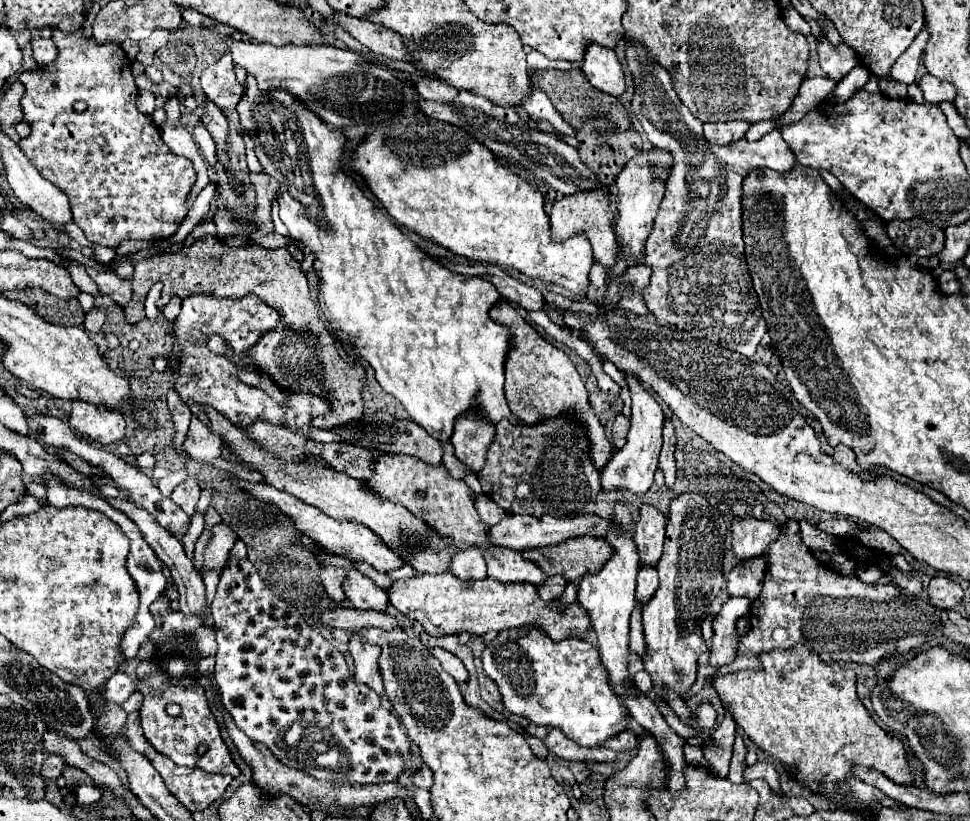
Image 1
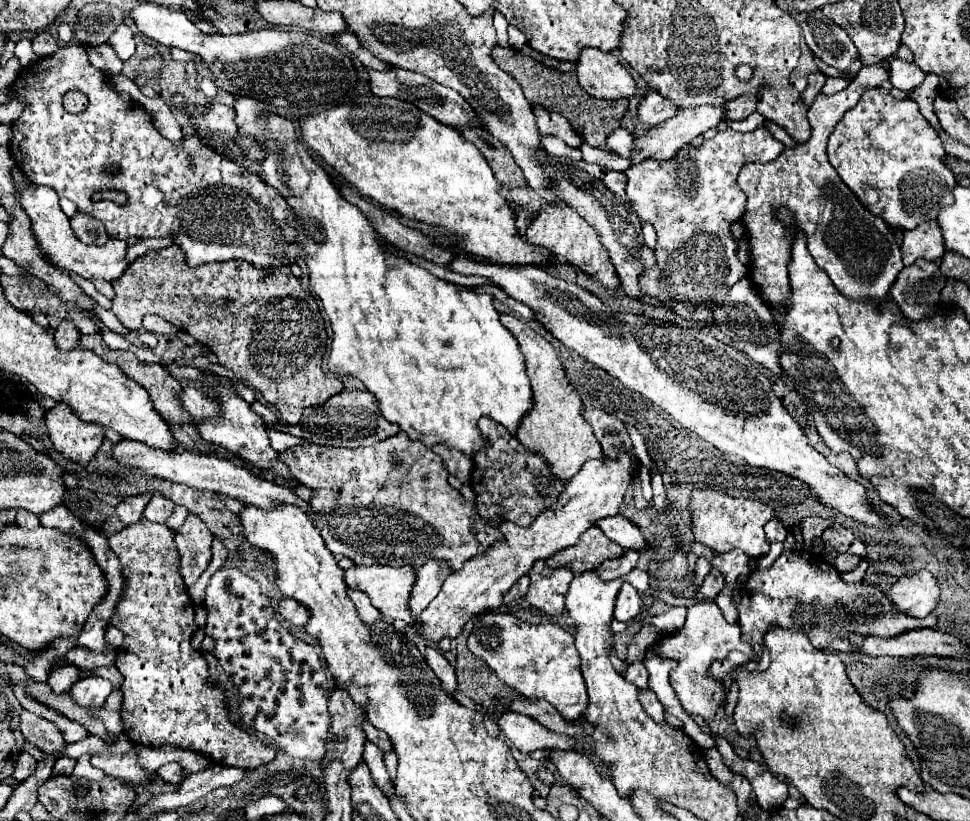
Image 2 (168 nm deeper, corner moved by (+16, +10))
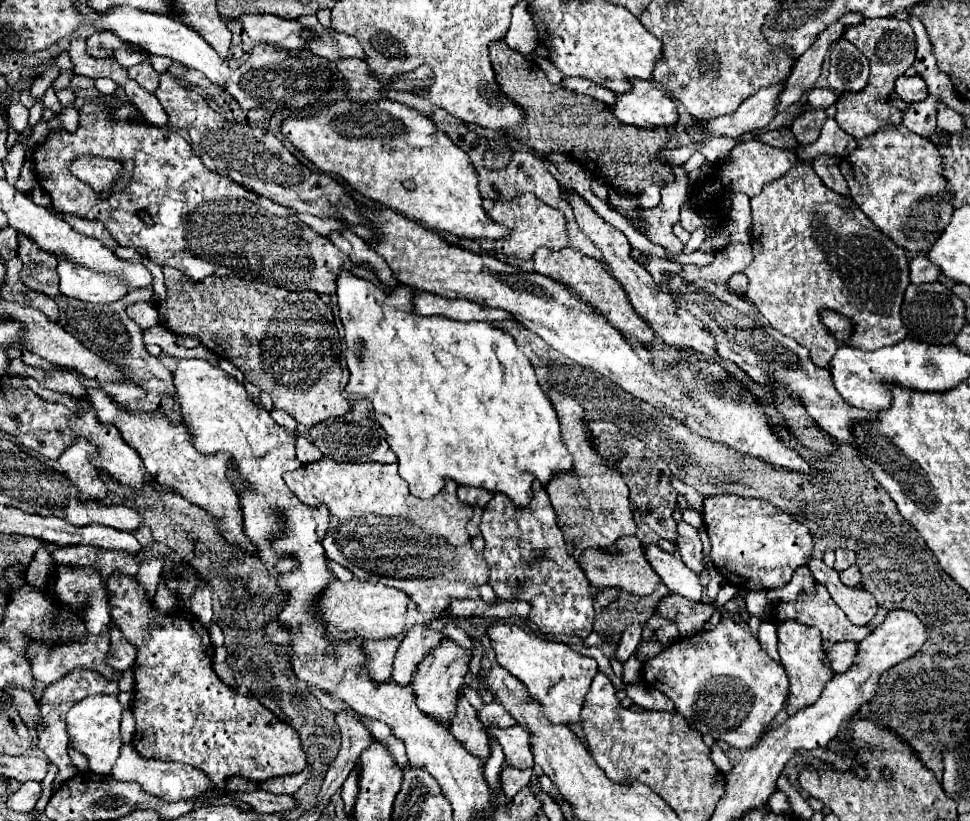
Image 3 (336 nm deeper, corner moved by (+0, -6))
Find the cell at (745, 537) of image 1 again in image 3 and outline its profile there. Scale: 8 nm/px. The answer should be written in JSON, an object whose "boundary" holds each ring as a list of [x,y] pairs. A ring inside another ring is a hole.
{"boundary":[[[732,494],[710,496],[704,500],[702,518],[712,542],[714,566],[738,590],[750,592],[786,586],[796,568],[810,562],[814,540],[808,528],[764,500]]]}

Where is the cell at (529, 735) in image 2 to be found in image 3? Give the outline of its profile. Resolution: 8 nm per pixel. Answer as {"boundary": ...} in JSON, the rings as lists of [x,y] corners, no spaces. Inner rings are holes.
{"boundary":[[[488,726],[486,734],[488,738],[492,738],[502,746],[508,766],[520,770],[534,766],[534,756],[530,750],[530,734],[522,726],[508,726],[508,728]]]}

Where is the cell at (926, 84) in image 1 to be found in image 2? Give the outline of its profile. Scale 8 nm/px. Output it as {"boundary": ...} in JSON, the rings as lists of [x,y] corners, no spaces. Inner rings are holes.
{"boundary":[[[892,58],[890,62],[890,82],[894,88],[900,90],[914,90],[918,88],[926,78],[926,72],[922,72],[914,62],[906,62],[900,58]]]}

